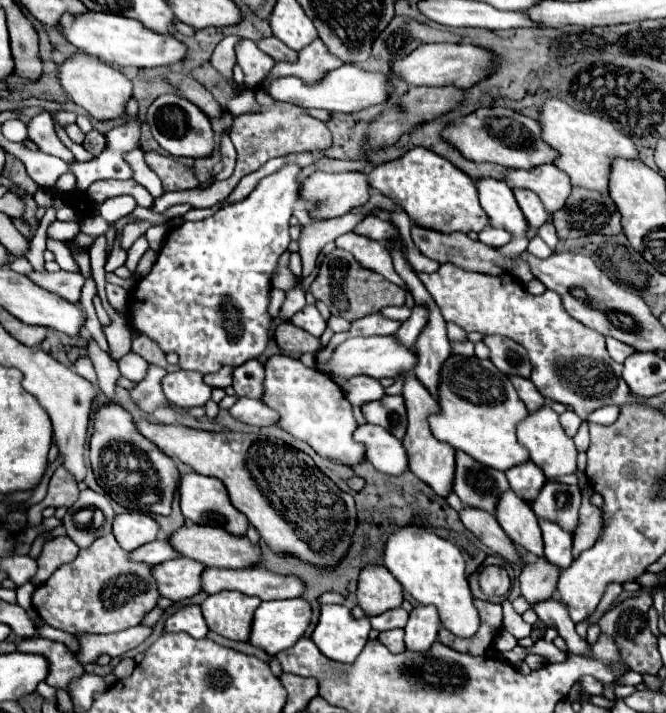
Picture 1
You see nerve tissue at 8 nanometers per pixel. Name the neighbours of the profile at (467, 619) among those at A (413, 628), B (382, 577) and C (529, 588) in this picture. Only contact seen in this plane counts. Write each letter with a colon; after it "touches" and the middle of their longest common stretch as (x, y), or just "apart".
A: touches (437, 611)
B: touches (394, 577)
C: apart

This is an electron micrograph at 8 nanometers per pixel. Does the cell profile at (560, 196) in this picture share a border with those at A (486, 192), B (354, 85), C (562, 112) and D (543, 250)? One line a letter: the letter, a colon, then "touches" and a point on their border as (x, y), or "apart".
A: touches (508, 184)
B: apart
C: touches (565, 172)
D: apart

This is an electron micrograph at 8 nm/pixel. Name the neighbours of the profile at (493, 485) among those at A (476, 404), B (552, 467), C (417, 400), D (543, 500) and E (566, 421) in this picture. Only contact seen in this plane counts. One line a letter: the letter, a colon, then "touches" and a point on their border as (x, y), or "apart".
A: touches (479, 461)
B: apart
C: touches (454, 470)
D: apart
E: apart

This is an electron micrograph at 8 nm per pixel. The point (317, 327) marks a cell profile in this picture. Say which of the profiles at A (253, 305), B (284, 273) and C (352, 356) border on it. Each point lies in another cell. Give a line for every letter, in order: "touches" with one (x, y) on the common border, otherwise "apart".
A: apart
B: apart
C: apart

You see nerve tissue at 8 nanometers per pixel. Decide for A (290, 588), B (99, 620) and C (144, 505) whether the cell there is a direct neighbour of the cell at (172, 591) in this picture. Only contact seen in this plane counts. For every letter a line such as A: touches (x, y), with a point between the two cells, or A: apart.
A: touches (200, 578)
B: touches (155, 582)
C: apart

